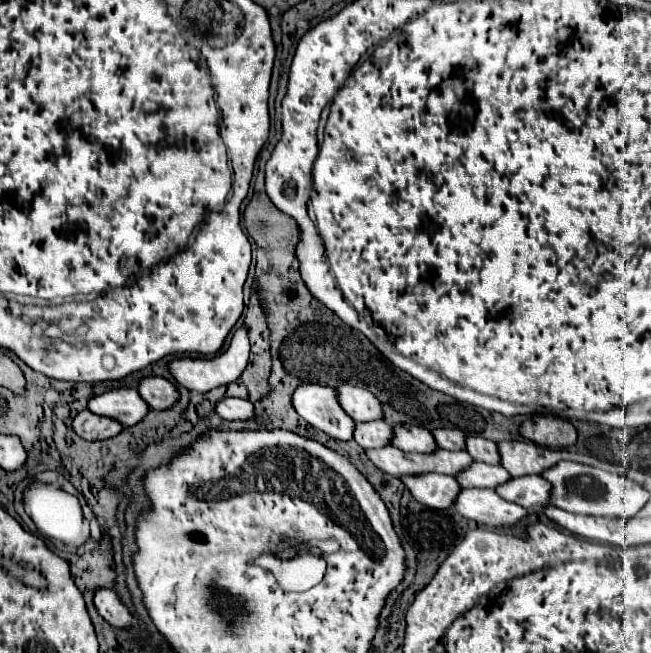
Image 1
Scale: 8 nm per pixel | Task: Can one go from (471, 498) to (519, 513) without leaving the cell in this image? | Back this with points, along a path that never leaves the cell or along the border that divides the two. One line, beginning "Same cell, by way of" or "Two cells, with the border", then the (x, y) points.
Same cell, by way of (505, 518)

